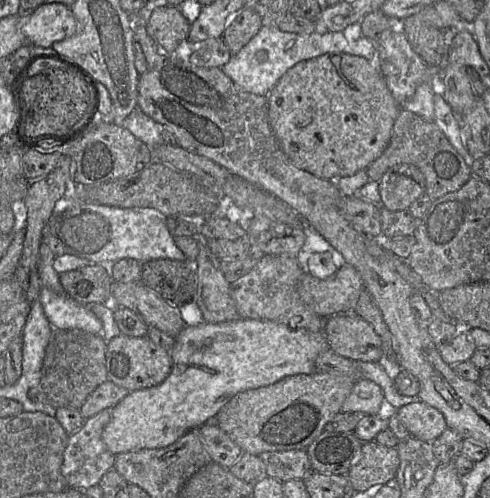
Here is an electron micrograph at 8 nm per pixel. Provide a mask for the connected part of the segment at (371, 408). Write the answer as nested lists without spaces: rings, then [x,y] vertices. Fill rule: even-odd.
[[[359,378],[351,393],[342,404],[342,412],[361,412],[364,415],[378,415],[385,412],[385,397],[382,388],[375,382]]]

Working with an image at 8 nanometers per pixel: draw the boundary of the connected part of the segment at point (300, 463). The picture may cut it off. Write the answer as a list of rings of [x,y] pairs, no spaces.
[[[305,449],[268,451],[258,455],[265,464],[265,475],[281,482],[304,480],[313,472]]]

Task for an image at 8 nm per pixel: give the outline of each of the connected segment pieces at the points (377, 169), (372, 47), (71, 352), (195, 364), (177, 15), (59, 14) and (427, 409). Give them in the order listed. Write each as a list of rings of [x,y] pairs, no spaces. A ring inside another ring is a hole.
[[[400,109],[394,123],[390,142],[384,152],[366,169],[370,180],[379,182],[382,176],[394,166],[411,164],[425,176],[425,194],[433,201],[455,192],[472,177],[471,168],[452,146],[434,121],[427,121],[413,112]]]
[[[265,24],[220,69],[242,90],[266,97],[280,77],[298,62],[328,53],[346,53],[375,61],[376,52],[377,44],[363,35],[357,40],[350,41],[342,31],[326,33],[315,31],[311,34],[296,34],[282,31],[274,24]]]
[[[78,329],[54,330],[45,348],[39,384],[29,390],[33,401],[58,408],[80,409],[88,396],[107,381],[106,344],[102,335]]]
[[[240,318],[223,323],[204,322],[186,326],[176,337],[171,351],[172,370],[159,385],[131,391],[112,408],[102,440],[114,455],[141,449],[166,447],[191,429],[198,429],[215,417],[219,410],[239,392],[271,385],[281,379],[310,374],[315,370],[317,357],[329,348],[324,333],[297,330],[279,322]]]
[[[173,5],[155,8],[148,19],[149,32],[168,54],[187,39],[190,25],[179,8]]]
[[[59,2],[43,3],[23,16],[22,33],[32,46],[52,47],[55,42],[72,36],[77,30],[77,21],[69,6]]]
[[[422,401],[404,405],[395,412],[410,436],[425,442],[434,441],[447,429],[444,415]]]

